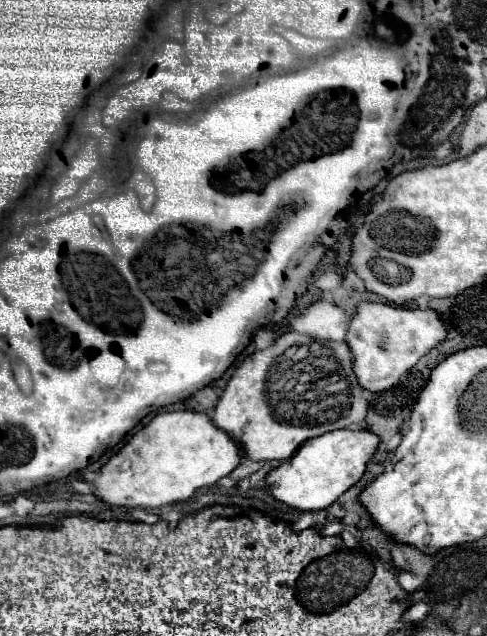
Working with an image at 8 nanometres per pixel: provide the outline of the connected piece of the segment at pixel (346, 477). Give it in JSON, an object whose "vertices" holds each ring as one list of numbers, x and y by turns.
{"vertices":[[340,429,334,433,324,433,314,441,306,441,306,445,302,445,294,457,274,467,266,475,264,489,276,501,292,509,300,511,326,509,362,477,368,459,378,447,378,441,380,439,372,431]]}

